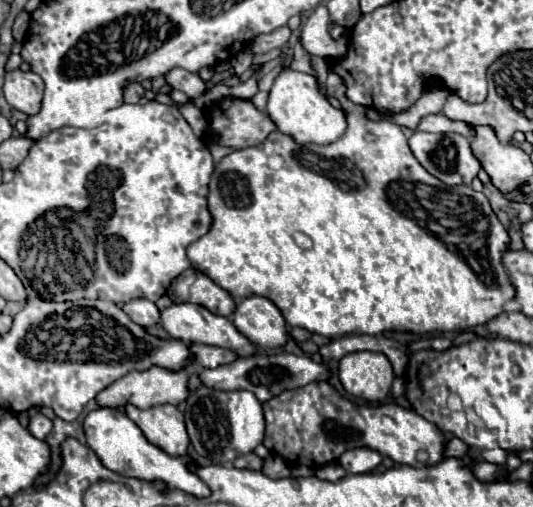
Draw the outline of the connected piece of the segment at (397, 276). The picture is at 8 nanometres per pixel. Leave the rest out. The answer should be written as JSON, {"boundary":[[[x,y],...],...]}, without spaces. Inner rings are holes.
{"boundary":[[[328,70],[326,86],[328,86],[328,92],[332,96],[336,96],[342,102],[344,110],[348,112],[346,114],[348,128],[346,128],[344,136],[332,144],[326,144],[326,146],[318,146],[318,144],[302,144],[300,146],[290,136],[280,134],[280,132],[272,132],[272,134],[268,134],[268,138],[262,144],[258,144],[254,148],[234,150],[232,154],[224,156],[216,164],[212,180],[210,180],[208,208],[214,218],[212,228],[208,234],[204,234],[200,240],[196,240],[194,244],[190,244],[186,248],[186,254],[188,254],[190,262],[194,264],[194,268],[198,268],[206,276],[210,276],[220,288],[230,292],[232,298],[248,298],[254,294],[264,296],[280,308],[282,316],[286,318],[286,322],[290,326],[300,326],[300,328],[306,328],[308,332],[314,332],[314,334],[320,334],[326,338],[338,338],[338,336],[346,336],[346,334],[380,334],[386,330],[414,332],[414,334],[456,332],[456,330],[482,326],[484,322],[490,322],[492,318],[496,318],[496,314],[500,314],[500,310],[504,310],[504,304],[514,300],[516,290],[512,290],[512,282],[508,282],[508,270],[504,270],[504,262],[502,262],[504,250],[510,250],[508,230],[504,230],[504,226],[500,226],[500,220],[496,218],[488,198],[482,192],[474,192],[466,184],[446,186],[436,176],[426,172],[422,168],[422,164],[414,158],[402,128],[396,126],[394,122],[388,122],[388,120],[378,120],[378,122],[366,120],[366,116],[364,116],[366,108],[352,104],[344,96],[342,80],[336,74],[332,74],[330,70]],[[276,154],[280,154],[284,160],[282,168],[270,166],[270,156],[276,156]],[[296,232],[306,234],[314,242],[314,246],[310,250],[296,246],[296,242],[294,242]]]}

